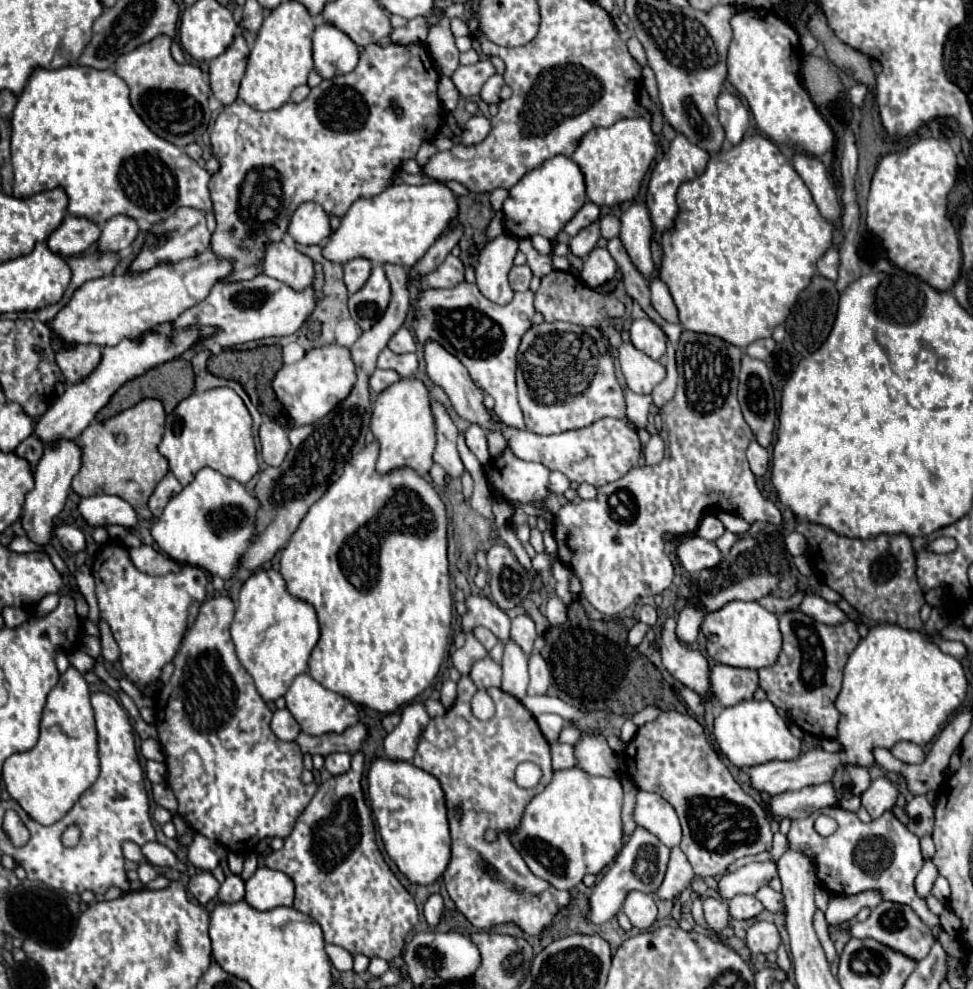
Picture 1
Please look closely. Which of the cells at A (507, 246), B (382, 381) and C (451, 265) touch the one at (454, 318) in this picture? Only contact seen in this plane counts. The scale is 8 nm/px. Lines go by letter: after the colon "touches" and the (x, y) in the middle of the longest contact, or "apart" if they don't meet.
A: touches (489, 299)
B: apart
C: touches (441, 288)

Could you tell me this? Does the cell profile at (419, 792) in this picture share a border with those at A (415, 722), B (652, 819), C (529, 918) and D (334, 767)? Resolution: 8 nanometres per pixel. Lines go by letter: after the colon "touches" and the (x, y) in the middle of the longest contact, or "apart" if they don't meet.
A: touches (397, 759)
B: apart
C: touches (446, 809)
D: apart

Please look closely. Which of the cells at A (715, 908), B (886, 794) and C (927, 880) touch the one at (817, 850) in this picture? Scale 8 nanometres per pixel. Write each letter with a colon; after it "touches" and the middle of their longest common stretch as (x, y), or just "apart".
A: apart
B: touches (882, 814)
C: touches (914, 882)

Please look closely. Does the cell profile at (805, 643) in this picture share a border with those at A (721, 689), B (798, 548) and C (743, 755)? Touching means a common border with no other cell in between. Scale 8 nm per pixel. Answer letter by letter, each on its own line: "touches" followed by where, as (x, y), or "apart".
A: touches (758, 679)
B: apart
C: touches (772, 703)

